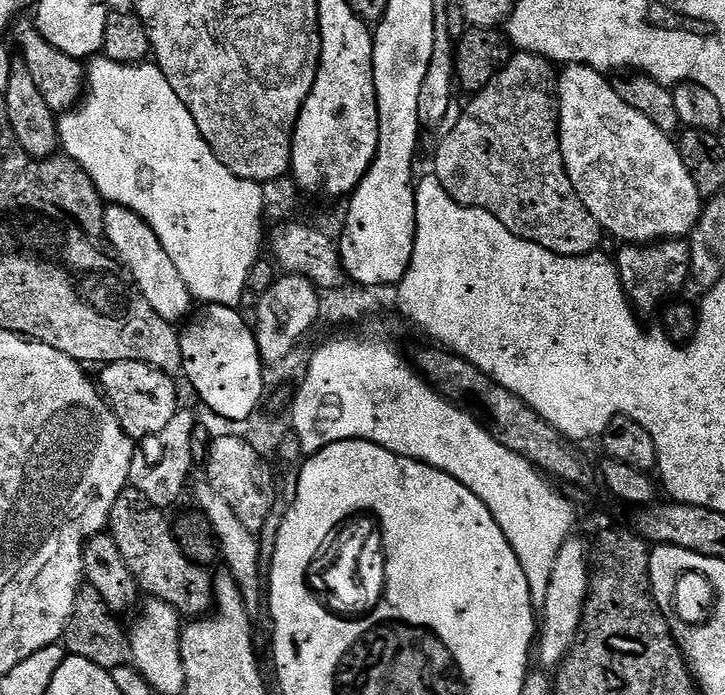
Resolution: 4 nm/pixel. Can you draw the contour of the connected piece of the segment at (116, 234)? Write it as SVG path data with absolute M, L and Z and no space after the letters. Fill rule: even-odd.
M105 207L104 234L134 287L140 291L142 298L146 298L146 302L150 302L150 306L154 306L154 314L163 320L177 322L183 321L193 311L194 301L186 282L182 282L182 274L178 274L174 262L170 262L170 254L162 250L162 242L158 242L148 223L138 218L138 214L128 208Z

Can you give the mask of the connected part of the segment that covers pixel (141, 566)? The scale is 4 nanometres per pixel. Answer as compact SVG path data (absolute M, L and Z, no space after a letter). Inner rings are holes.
M131 486L122 490L108 515L107 535L114 538L122 558L145 597L161 600L184 618L203 618L213 611L213 577L207 567L190 562L176 541L176 533L165 513L155 508L141 492Z

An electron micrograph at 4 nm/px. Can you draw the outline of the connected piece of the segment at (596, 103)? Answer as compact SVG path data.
M585 64L567 65L559 73L558 91L560 94L560 145L562 146L564 165L570 174L570 182L574 182L574 190L578 190L578 198L582 198L586 210L590 210L590 214L594 214L594 218L598 218L601 229L607 235L609 232L610 235L617 236L624 244L651 244L662 240L679 240L687 237L700 217L702 198L698 194L698 186L694 186L694 178L690 176L690 170L683 165L677 141L650 122L641 111L634 110L633 106L622 102L615 83L605 73L594 70L590 66Z

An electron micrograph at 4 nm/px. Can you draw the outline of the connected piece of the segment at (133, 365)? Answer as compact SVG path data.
M114 362L99 369L98 387L104 393L108 405L114 410L122 430L133 440L139 442L158 434L174 418L181 407L180 396L176 393L176 380L146 362Z

